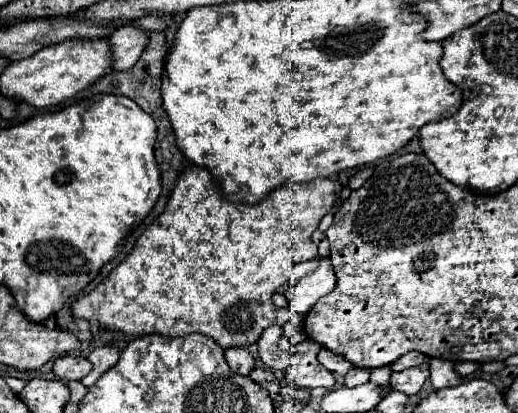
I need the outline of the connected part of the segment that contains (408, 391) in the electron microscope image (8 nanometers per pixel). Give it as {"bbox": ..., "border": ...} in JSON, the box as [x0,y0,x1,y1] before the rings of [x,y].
{"bbox":[392,362,428,396],"border":[[[424,362],[422,366],[416,366],[416,368],[408,368],[408,370],[402,370],[402,372],[392,372],[392,388],[398,390],[398,392],[404,392],[406,396],[412,396],[412,394],[418,394],[424,380],[428,378],[428,362]]]}

